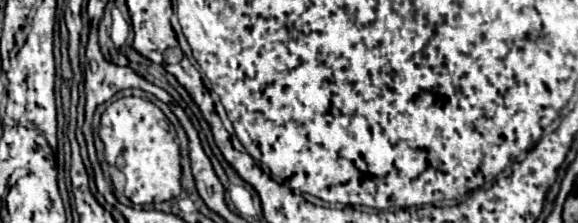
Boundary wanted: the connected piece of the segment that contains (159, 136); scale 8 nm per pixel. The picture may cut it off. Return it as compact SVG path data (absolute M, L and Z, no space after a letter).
M122 97L108 105L100 121L100 139L106 147L106 161L126 175L124 195L138 205L162 203L180 195L180 149L174 141L174 125L148 99Z

